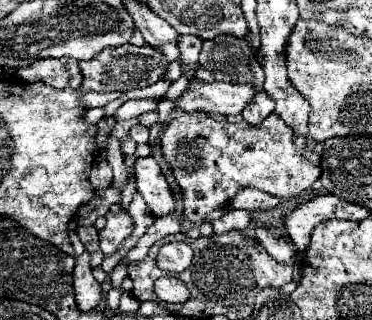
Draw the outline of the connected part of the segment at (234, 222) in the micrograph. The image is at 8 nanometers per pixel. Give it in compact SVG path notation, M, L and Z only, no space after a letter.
M226 210L220 218L216 218L212 222L212 228L214 228L214 234L224 234L224 232L230 232L230 230L236 230L236 232L244 232L252 222L252 212L250 210Z

